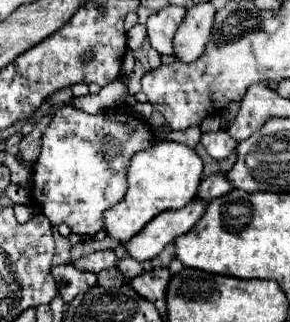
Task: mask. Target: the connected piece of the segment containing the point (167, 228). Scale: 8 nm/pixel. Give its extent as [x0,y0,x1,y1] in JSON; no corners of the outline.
[124,197,208,261]

